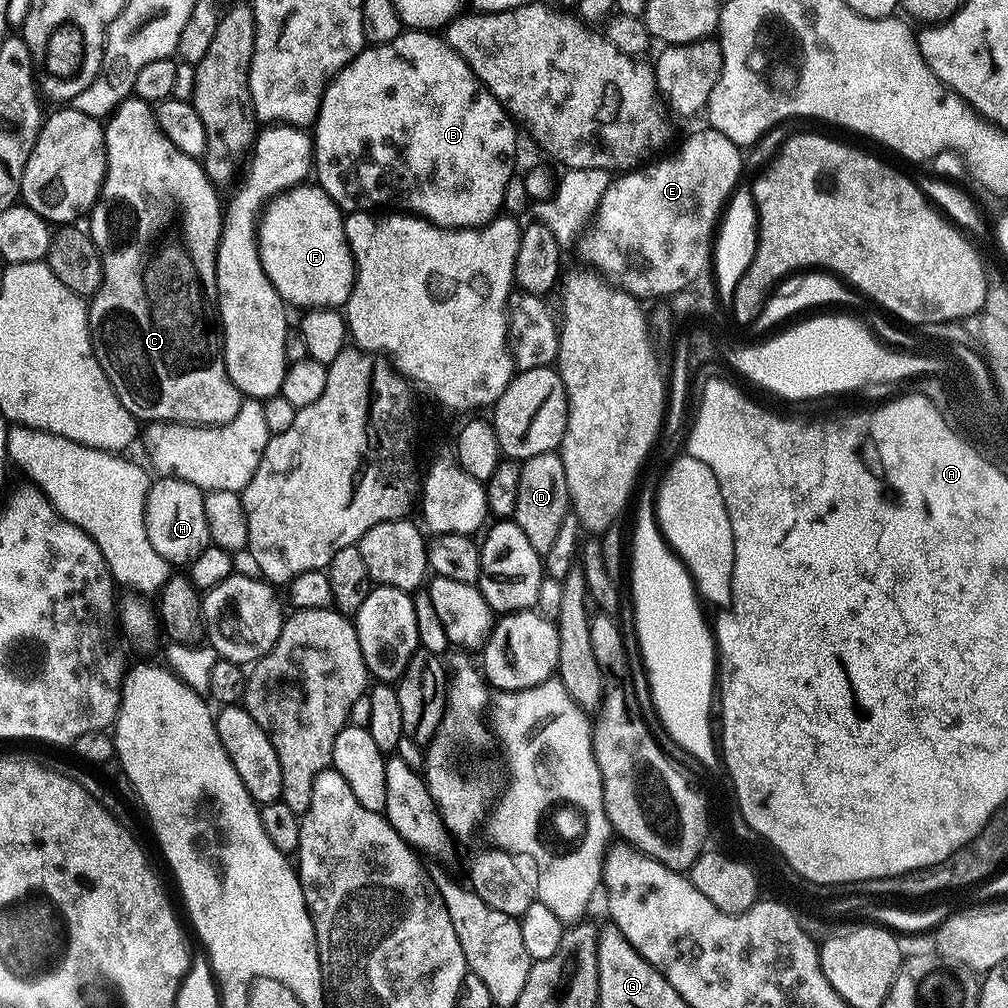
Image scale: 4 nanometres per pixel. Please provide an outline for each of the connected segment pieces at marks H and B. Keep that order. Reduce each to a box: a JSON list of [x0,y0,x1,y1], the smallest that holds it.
[[144,476,209,566],[314,30,518,230]]

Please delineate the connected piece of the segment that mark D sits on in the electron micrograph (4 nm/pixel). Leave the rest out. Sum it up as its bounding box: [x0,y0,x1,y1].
[511,451,569,553]

